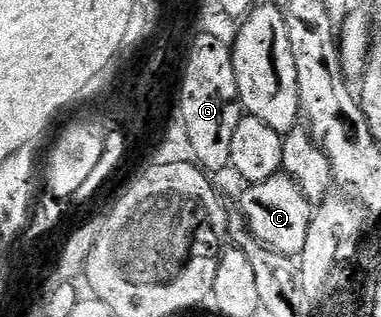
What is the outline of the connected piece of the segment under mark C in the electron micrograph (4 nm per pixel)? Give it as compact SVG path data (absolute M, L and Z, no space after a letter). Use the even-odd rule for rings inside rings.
M278 173L267 181L254 183L244 188L245 196L241 199L240 214L245 217L245 226L264 247L286 257L300 256L307 240L308 227L314 215L314 204L307 201L303 189L290 175Z

